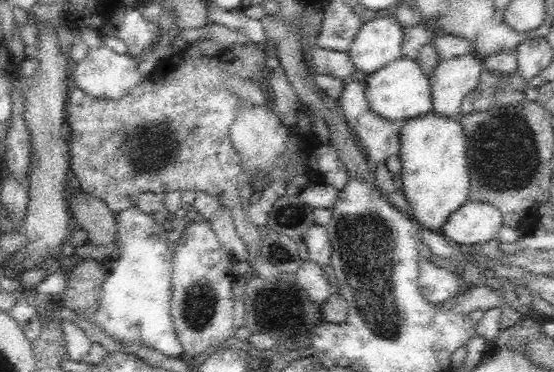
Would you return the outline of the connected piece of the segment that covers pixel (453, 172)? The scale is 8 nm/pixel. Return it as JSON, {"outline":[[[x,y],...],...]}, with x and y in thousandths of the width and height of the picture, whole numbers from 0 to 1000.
{"outline":[[[782,298],[769,309],[735,323],[724,341],[718,422],[726,444],[726,513],[738,551],[735,573],[762,618],[787,621],[798,616],[810,581],[845,538],[848,470],[832,325],[796,315]]]}

